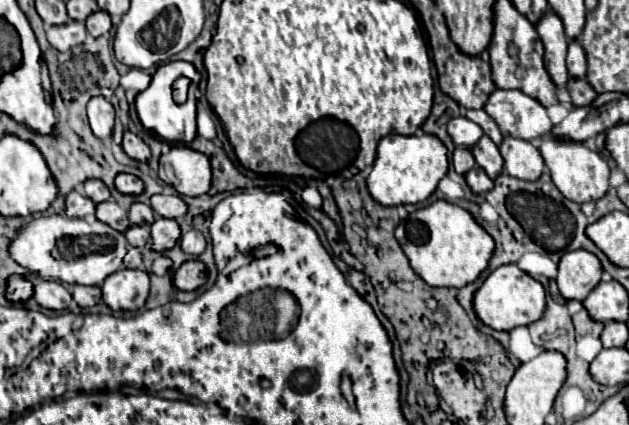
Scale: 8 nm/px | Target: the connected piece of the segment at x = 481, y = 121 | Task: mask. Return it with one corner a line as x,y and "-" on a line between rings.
469,109
467,113
465,113
465,117
467,119
471,119
471,121
475,121
483,131
485,131
485,135
489,135
491,139
493,139
493,143
501,143
501,139
503,139
503,135
501,135
501,131
499,131
499,127
497,127
497,123
483,111
483,109
479,109
479,111
475,111
475,109

